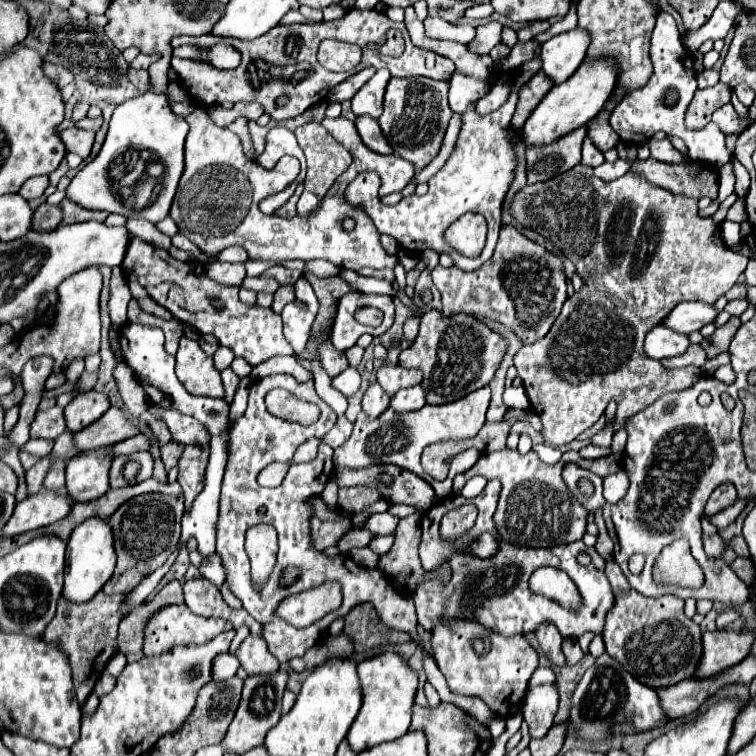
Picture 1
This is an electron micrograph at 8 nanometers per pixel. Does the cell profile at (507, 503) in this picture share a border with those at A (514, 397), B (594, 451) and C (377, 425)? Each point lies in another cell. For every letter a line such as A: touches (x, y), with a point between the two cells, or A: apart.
A: apart
B: touches (593, 459)
C: touches (463, 472)

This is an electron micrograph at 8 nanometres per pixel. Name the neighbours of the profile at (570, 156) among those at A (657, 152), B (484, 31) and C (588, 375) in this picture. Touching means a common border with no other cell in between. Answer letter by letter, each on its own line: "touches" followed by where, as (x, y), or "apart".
A: apart
B: apart
C: touches (555, 175)

